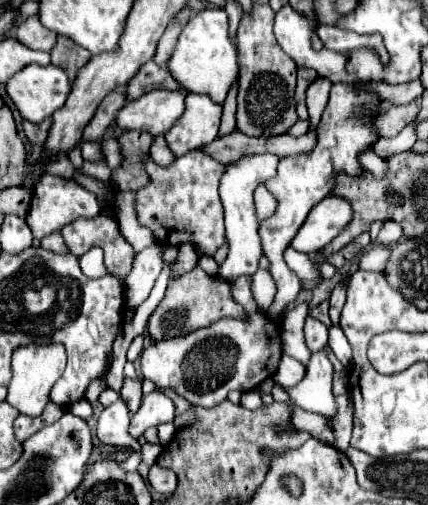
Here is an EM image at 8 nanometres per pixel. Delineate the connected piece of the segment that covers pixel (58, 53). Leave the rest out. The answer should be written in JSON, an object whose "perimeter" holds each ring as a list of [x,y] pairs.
{"perimeter":[[[59,36],[57,46],[51,50],[51,64],[65,68],[69,78],[75,78],[77,70],[89,62],[91,54],[83,48],[79,48],[73,40],[67,40],[65,36]]]}

